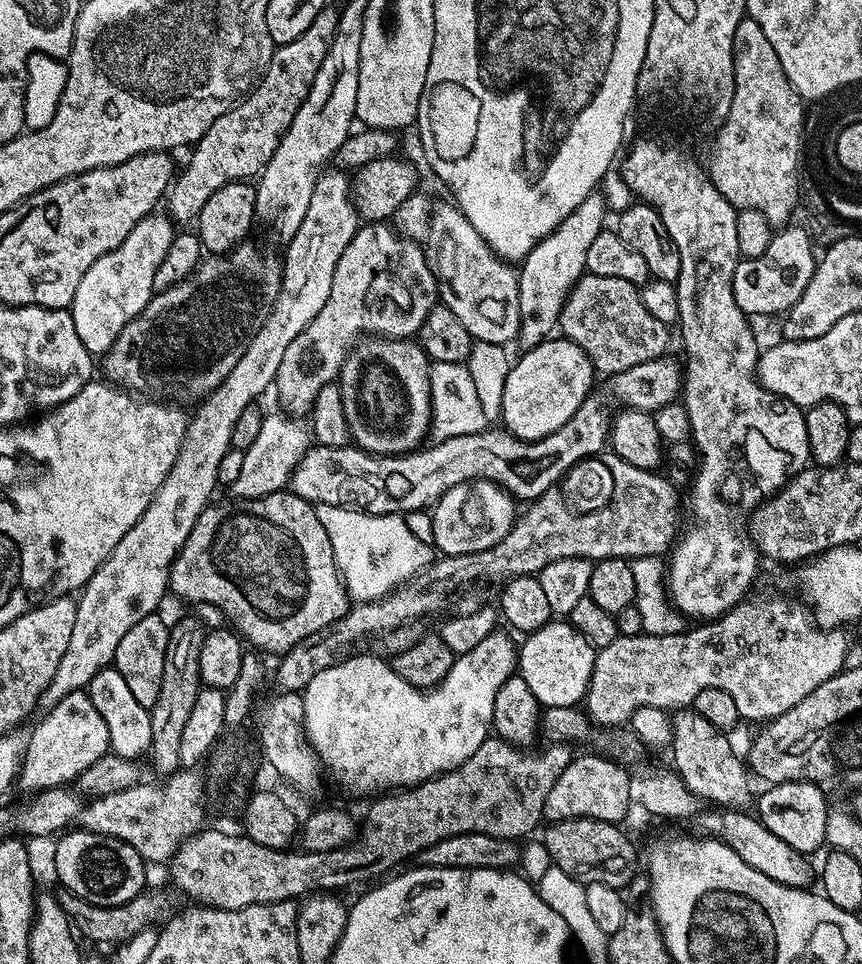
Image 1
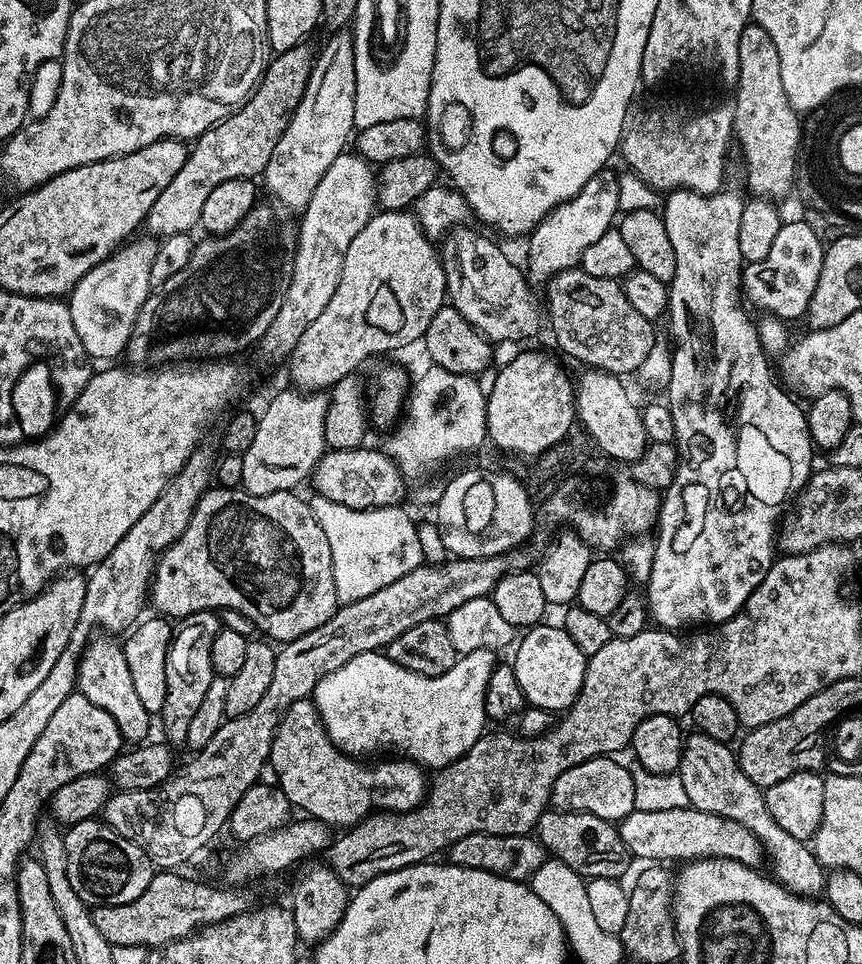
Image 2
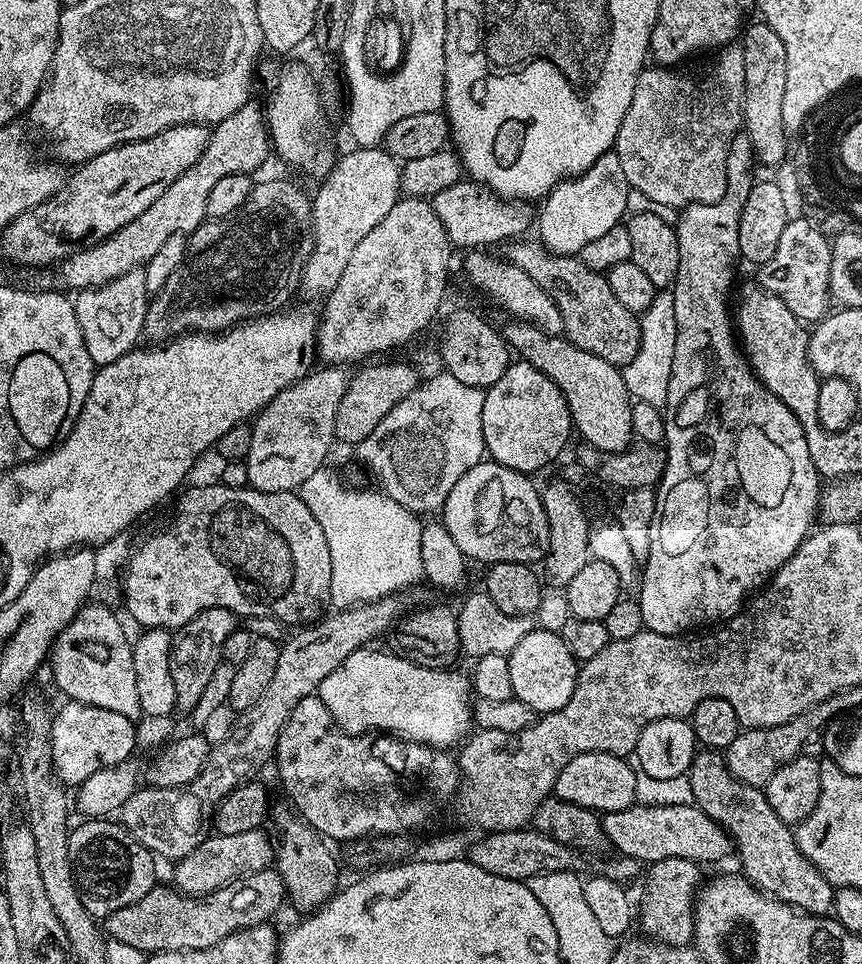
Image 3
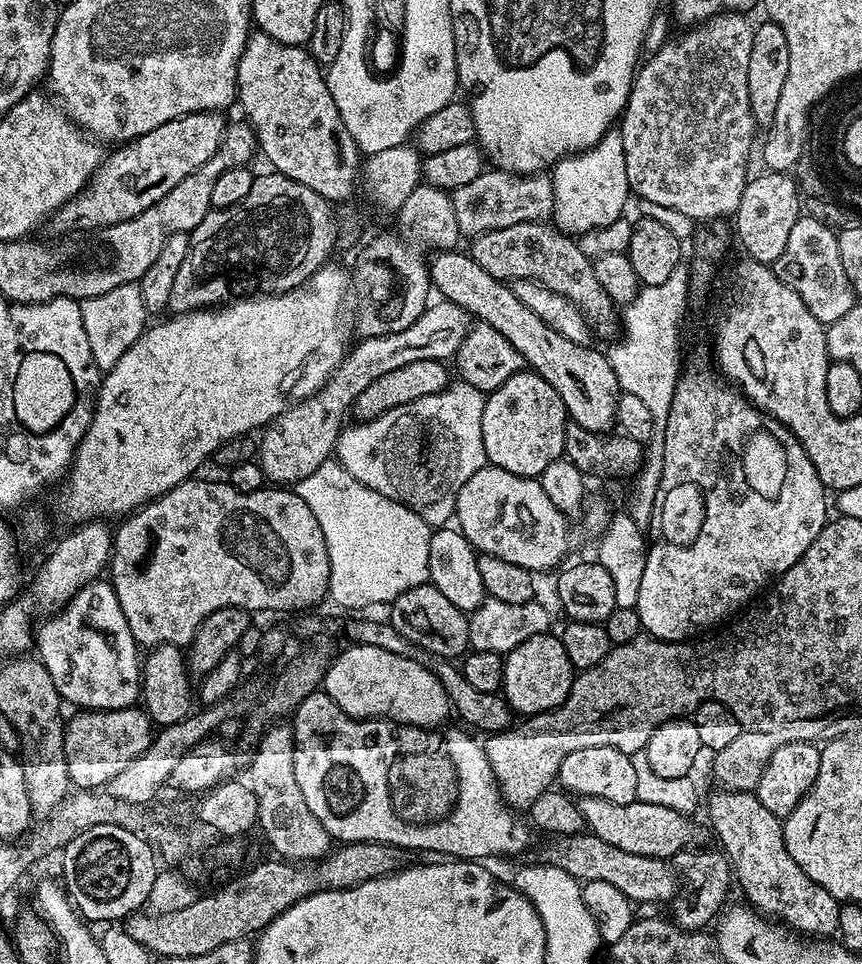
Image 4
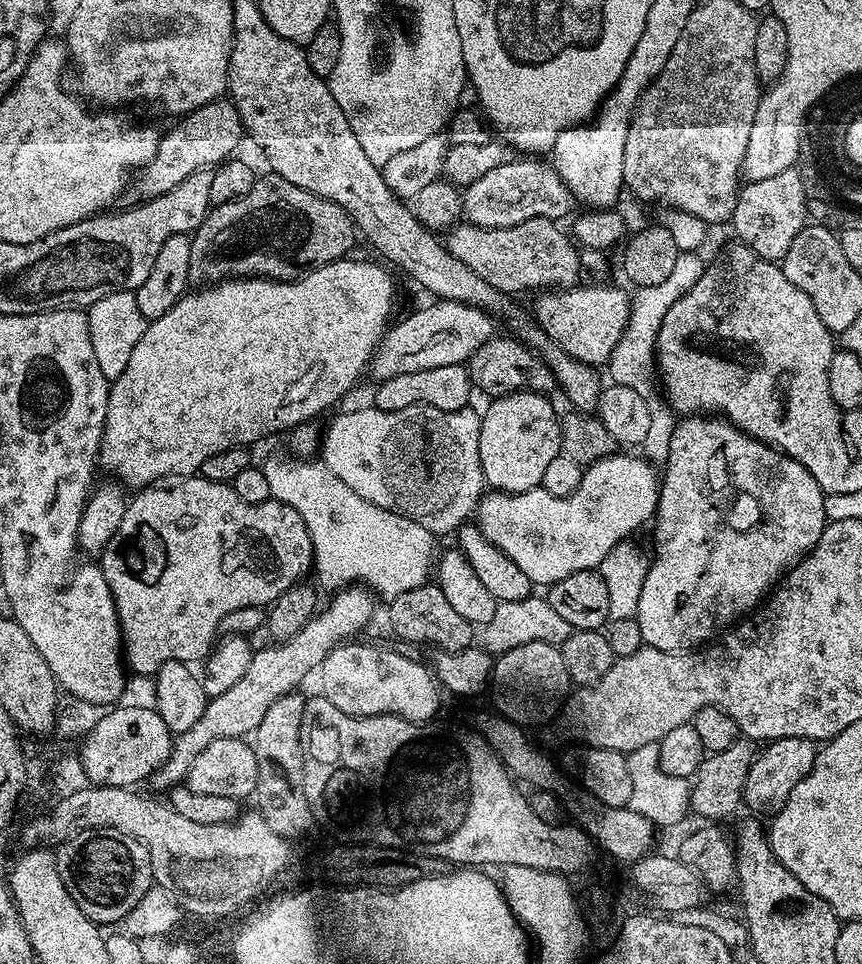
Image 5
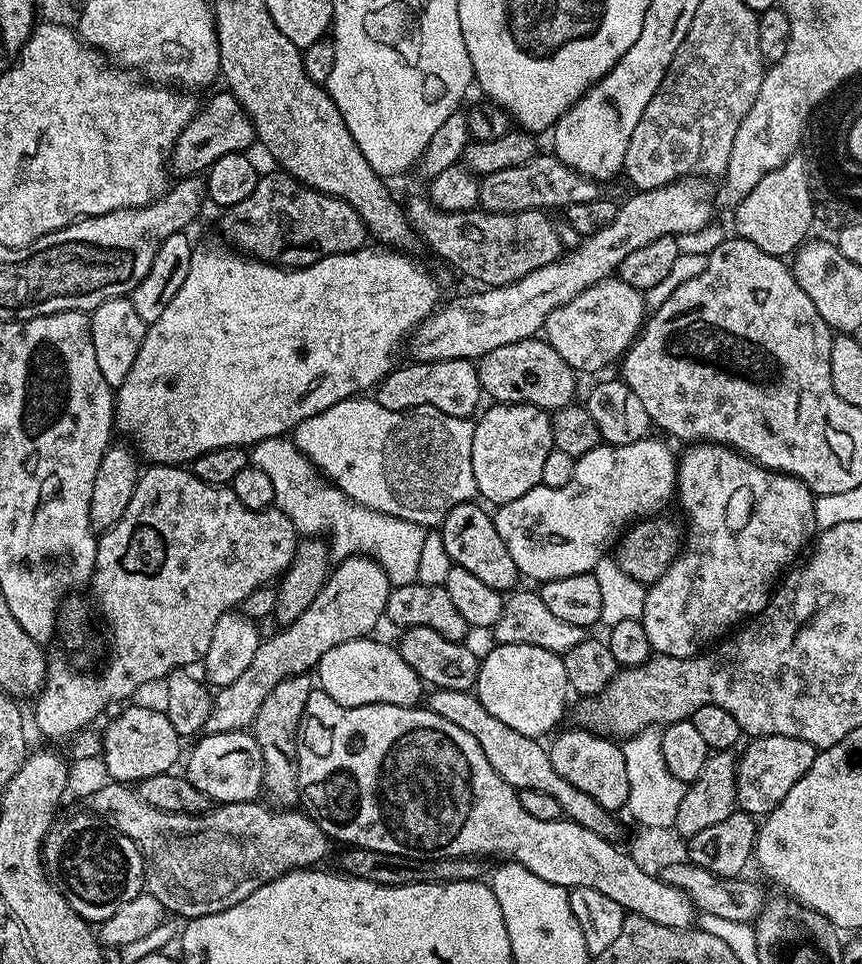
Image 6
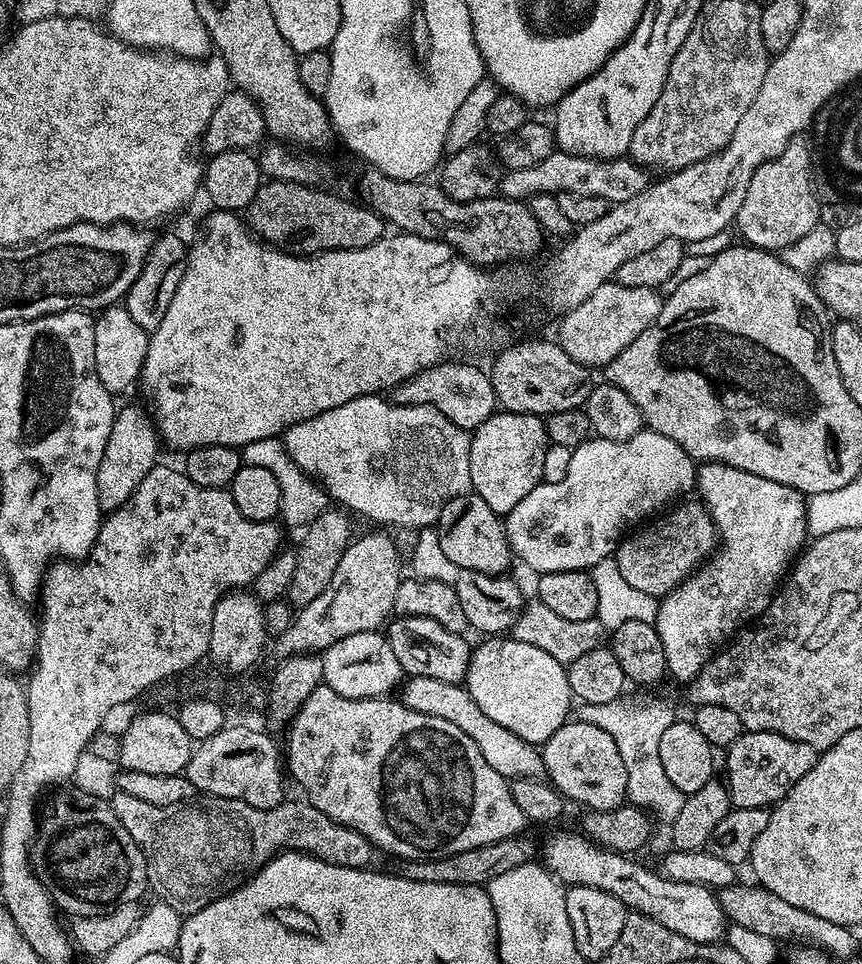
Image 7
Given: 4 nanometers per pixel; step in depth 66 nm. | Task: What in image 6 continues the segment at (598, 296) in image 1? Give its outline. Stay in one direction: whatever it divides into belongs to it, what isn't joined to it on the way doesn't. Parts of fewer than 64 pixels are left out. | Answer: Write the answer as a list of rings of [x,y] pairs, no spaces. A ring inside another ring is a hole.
[[[424,195],[410,197],[408,204],[406,200],[406,211],[408,222],[421,241],[425,240],[446,263],[453,264],[462,275],[469,276],[472,280],[481,280],[481,285],[484,286],[513,284],[526,274],[559,260],[562,255],[556,225],[551,219],[548,221],[549,213],[539,208],[499,213],[485,212],[475,207],[465,212],[447,212],[433,206],[431,199]]]

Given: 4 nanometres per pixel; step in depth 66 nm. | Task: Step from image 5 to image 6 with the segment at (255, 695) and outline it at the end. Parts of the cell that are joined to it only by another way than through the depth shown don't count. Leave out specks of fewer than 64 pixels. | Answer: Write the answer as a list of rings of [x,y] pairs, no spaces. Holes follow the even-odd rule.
[[[350,556],[339,561],[331,569],[318,598],[306,606],[306,614],[281,627],[274,638],[261,640],[246,671],[230,686],[213,695],[210,718],[206,720],[204,732],[226,734],[247,729],[258,714],[258,706],[262,706],[266,694],[270,694],[278,682],[311,673],[320,663],[322,654],[334,650],[334,646],[342,646],[342,642],[371,637],[376,623],[385,619],[393,587],[382,566],[370,556]]]

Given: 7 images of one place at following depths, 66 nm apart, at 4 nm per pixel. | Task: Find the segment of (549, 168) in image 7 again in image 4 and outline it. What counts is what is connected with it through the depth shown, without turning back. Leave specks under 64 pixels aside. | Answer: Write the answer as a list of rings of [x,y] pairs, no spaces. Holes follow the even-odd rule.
[[[486,170],[474,182],[451,189],[454,218],[465,237],[480,236],[490,230],[518,226],[522,222],[544,222],[551,217],[554,190],[551,179],[544,174],[513,174]]]

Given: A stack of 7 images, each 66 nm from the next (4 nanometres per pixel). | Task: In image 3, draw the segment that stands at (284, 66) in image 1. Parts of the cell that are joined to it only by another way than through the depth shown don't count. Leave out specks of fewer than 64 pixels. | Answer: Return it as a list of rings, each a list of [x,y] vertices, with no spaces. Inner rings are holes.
[[[255,102],[243,104],[237,112],[230,114],[230,118],[214,125],[208,133],[208,145],[202,158],[198,158],[198,162],[194,162],[194,166],[190,166],[190,170],[186,170],[181,176],[174,178],[174,182],[170,182],[166,194],[162,194],[162,198],[157,198],[147,210],[142,210],[142,214],[138,214],[138,218],[134,218],[134,222],[126,222],[126,226],[122,226],[122,230],[118,230],[110,238],[89,248],[79,249],[55,265],[56,280],[61,284],[57,285],[64,290],[69,290],[68,288],[72,288],[71,290],[101,288],[102,285],[110,283],[111,280],[122,274],[137,271],[141,266],[148,264],[150,258],[154,258],[154,253],[166,243],[166,238],[170,238],[170,234],[188,236],[195,232],[199,224],[204,223],[208,216],[206,201],[210,198],[210,190],[214,190],[215,184],[221,178],[230,178],[230,174],[242,174],[243,176],[256,174],[256,171],[267,162],[268,152],[270,156],[268,126],[264,119],[263,107],[259,103],[256,105]]]

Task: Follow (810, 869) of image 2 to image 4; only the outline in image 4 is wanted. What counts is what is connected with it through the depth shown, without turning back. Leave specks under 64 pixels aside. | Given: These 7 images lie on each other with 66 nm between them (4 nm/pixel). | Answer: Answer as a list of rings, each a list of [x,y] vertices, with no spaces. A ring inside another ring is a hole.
[[[716,790],[716,793],[708,800],[708,816],[712,819],[712,828],[716,831],[716,836],[720,839],[719,847],[725,856],[728,857],[728,863],[732,865],[732,875],[738,888],[744,891],[743,899],[747,901],[751,907],[755,908],[761,916],[765,918],[775,918],[779,923],[787,926],[793,933],[803,934],[808,938],[828,938],[836,932],[838,926],[838,914],[842,907],[841,901],[834,899],[830,894],[826,894],[826,890],[822,890],[822,886],[818,886],[818,882],[814,882],[810,878],[806,878],[806,870],[802,870],[802,866],[798,866],[798,862],[794,862],[794,858],[790,858],[790,850],[786,850],[786,842],[784,841],[784,826],[781,817],[770,814],[770,810],[766,810],[766,806],[762,806],[762,802],[757,796],[751,792],[729,792],[727,790]]]

